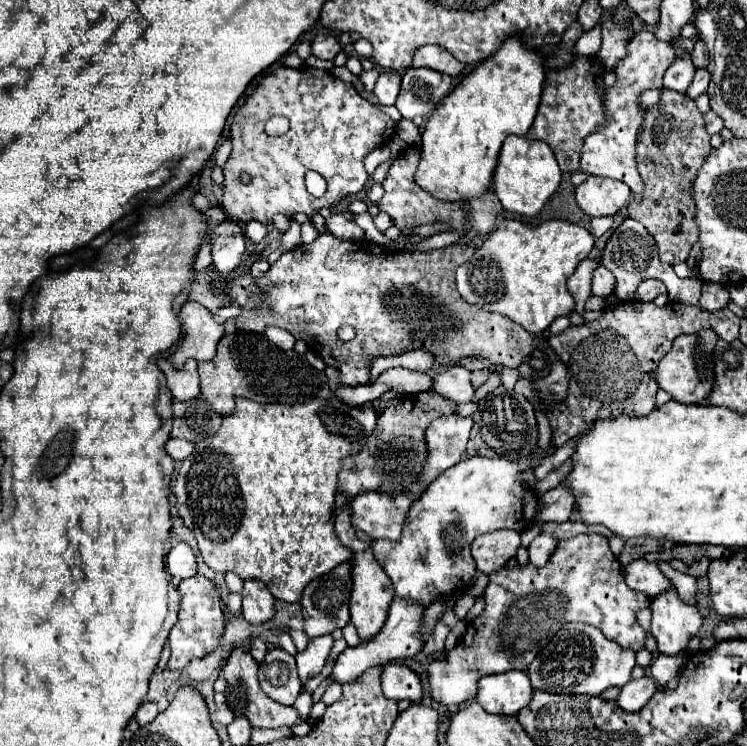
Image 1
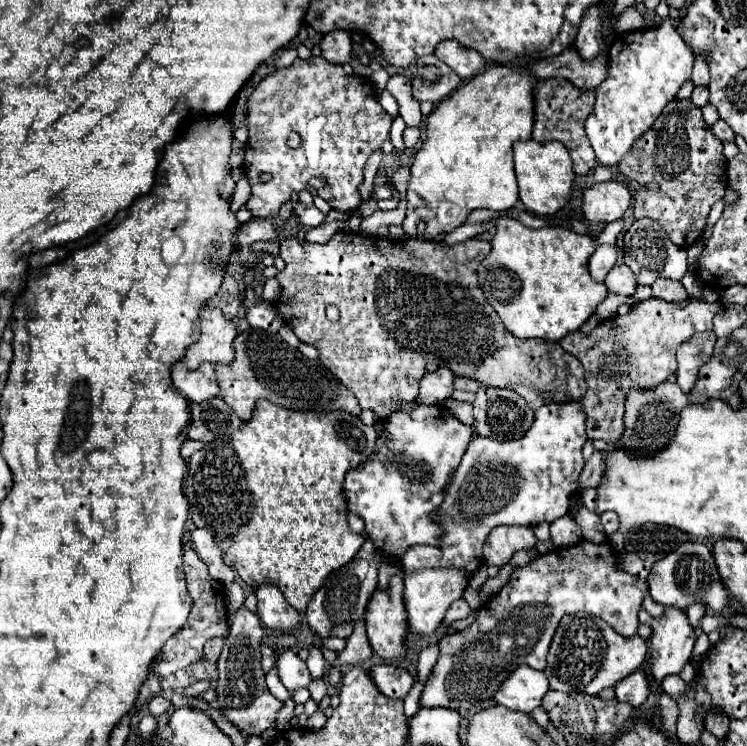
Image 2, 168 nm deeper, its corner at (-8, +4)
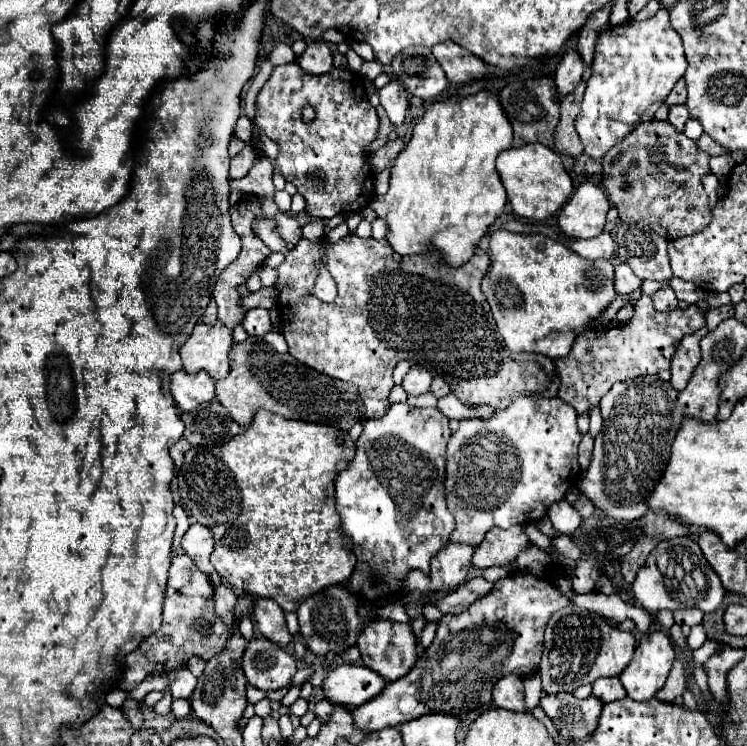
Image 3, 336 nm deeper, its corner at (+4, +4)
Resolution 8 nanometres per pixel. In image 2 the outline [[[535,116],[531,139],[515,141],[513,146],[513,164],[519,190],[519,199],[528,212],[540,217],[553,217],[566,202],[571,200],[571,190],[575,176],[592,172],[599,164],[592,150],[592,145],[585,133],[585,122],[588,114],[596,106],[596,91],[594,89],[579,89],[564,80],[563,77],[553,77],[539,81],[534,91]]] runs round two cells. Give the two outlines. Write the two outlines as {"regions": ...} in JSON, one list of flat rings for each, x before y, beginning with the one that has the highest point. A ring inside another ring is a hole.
{"regions":[[[553,77,536,84,534,98,535,116,531,138,541,142,560,141,570,153,575,176,592,172,599,164,585,133,585,122,596,106,596,91,579,89,563,77]],[[528,139,515,141,513,164,519,190,519,199,528,212,540,217,553,217,566,202,571,200,575,173,570,153,560,141,544,142]]]}

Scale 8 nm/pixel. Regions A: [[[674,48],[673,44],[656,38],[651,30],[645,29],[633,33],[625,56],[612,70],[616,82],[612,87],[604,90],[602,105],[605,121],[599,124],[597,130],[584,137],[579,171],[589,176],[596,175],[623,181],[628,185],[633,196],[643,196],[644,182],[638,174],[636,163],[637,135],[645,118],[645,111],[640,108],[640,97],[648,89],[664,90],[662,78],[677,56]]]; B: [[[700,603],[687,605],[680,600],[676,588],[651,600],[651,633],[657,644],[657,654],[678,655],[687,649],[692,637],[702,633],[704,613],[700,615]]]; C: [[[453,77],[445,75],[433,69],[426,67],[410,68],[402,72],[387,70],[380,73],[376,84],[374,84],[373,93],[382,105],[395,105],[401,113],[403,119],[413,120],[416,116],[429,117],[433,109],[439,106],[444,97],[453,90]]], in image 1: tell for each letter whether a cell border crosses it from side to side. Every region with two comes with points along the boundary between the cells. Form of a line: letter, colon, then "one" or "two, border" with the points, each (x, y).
A: one
B: one
C: two, border (402, 72), (400, 74), (400, 88), (395, 104)

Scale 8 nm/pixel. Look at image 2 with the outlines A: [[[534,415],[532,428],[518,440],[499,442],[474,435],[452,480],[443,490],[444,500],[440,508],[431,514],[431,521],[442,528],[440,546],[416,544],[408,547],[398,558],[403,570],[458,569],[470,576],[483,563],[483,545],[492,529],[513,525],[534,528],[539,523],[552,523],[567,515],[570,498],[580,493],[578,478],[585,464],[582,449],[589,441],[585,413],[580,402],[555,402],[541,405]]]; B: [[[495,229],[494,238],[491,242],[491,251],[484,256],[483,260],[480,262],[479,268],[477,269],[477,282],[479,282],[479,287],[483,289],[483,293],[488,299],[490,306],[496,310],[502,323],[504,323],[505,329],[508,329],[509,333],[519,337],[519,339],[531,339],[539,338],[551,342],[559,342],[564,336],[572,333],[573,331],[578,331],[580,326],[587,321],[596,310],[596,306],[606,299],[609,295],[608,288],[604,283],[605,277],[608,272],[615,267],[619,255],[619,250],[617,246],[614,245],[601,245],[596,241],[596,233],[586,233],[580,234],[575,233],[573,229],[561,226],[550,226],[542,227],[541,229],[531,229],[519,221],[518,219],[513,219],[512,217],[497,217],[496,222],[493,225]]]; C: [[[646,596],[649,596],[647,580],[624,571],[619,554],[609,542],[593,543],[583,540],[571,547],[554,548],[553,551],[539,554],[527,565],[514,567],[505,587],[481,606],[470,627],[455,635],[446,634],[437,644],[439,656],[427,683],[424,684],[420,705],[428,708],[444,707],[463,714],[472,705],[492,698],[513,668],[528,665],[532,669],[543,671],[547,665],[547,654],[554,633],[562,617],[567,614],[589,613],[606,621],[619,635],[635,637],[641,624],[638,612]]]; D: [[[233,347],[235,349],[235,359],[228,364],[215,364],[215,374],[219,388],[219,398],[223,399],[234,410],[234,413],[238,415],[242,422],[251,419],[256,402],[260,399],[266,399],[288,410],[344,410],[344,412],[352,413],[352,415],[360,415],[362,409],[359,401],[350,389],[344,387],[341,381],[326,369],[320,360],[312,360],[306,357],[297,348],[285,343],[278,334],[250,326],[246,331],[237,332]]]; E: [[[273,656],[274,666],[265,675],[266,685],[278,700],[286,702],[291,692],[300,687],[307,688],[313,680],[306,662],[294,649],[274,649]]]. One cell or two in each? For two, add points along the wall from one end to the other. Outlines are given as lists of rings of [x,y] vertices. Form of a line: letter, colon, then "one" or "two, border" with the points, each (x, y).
A: one
B: two, border (597, 243), (587, 260), (587, 271), (594, 280), (603, 282)
C: one
D: one
E: two, border (278, 650), (276, 673), (280, 683), (290, 692)

